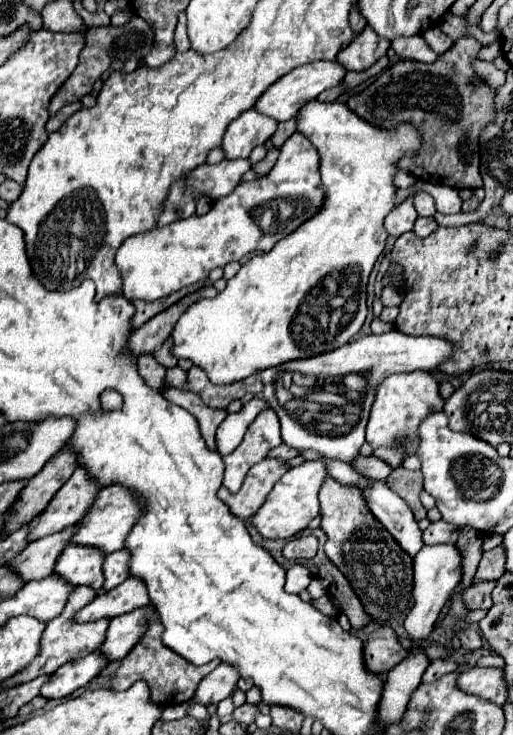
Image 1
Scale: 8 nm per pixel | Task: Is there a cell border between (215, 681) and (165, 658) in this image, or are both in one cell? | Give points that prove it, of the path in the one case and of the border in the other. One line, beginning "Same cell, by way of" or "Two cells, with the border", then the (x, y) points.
Two cells, with the border (192, 702), (196, 690), (198, 689), (199, 683), (209, 673), (211, 673), (211, 671), (213, 671), (215, 667), (218, 667), (222, 662)

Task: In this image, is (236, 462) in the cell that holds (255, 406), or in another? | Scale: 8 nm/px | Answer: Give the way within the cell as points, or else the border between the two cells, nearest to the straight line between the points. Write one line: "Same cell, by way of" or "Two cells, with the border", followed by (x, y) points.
Two cells, with the border (222, 456), (231, 454), (240, 445), (248, 426), (255, 420), (255, 417), (261, 411), (269, 408)

